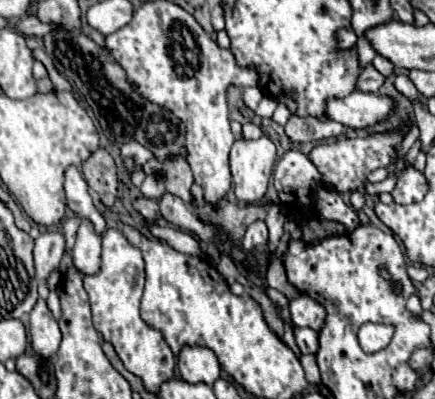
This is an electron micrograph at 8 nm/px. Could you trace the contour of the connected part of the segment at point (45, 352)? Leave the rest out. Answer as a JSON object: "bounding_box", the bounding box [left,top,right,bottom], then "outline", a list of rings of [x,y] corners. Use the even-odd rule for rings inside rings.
{"bounding_box":[30,298,60,360],"outline":[[[42,298],[30,312],[30,336],[34,352],[46,360],[52,360],[60,346],[60,328]]]}

